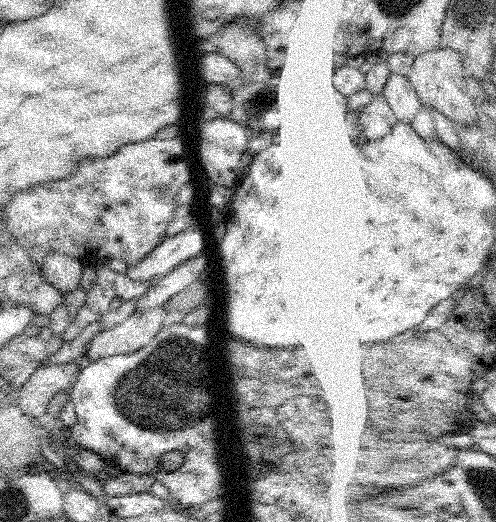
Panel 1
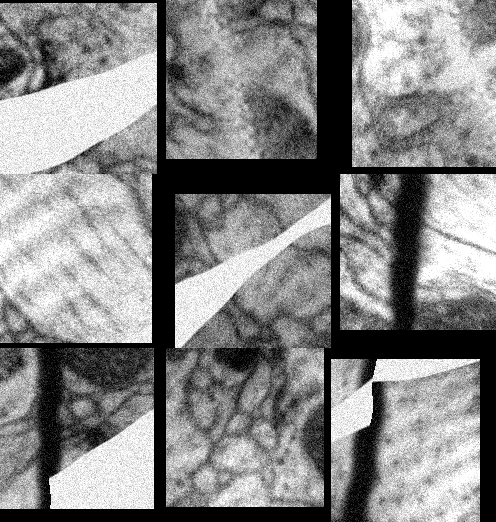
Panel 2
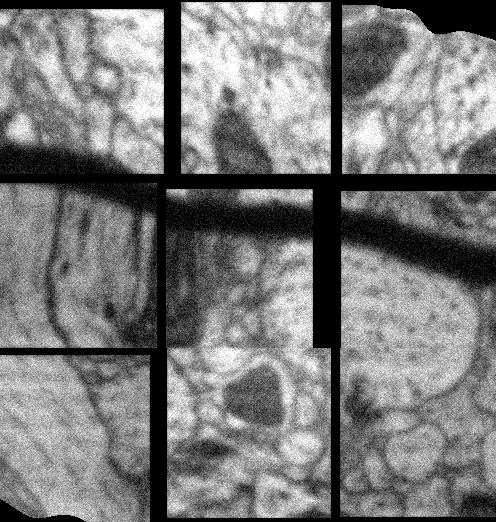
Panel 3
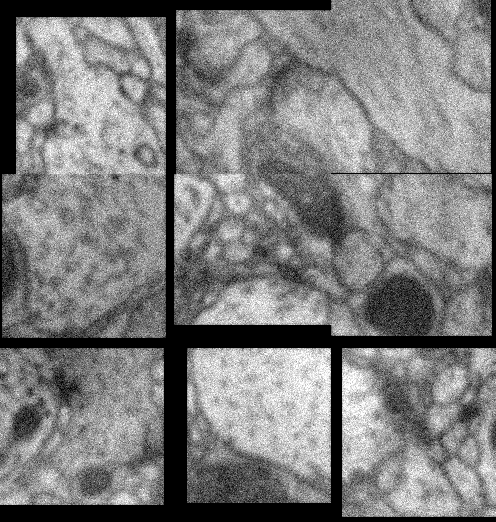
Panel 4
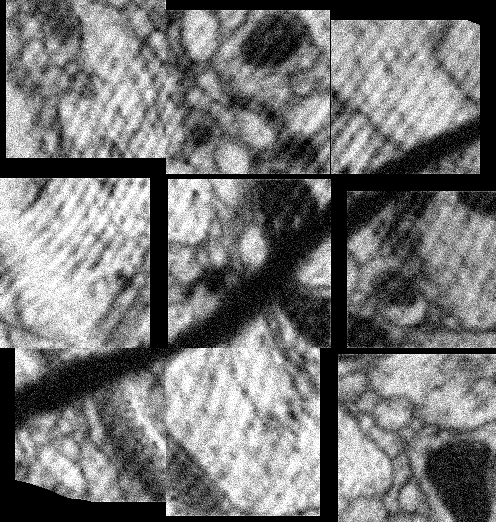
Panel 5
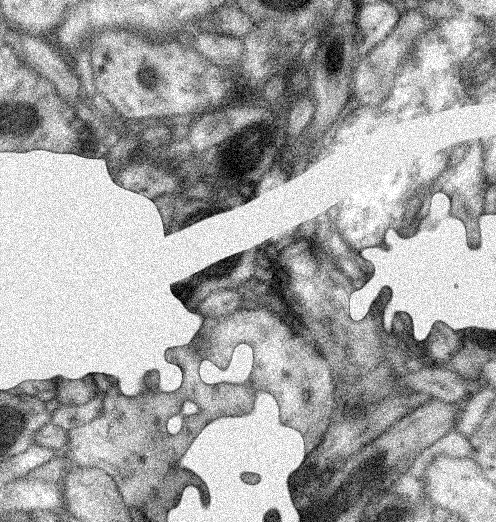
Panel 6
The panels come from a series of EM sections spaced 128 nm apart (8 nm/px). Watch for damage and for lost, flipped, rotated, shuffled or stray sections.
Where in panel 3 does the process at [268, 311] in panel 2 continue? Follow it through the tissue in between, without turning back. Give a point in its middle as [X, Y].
[138, 405]

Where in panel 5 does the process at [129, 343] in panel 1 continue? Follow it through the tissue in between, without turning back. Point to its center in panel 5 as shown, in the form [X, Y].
[168, 125]

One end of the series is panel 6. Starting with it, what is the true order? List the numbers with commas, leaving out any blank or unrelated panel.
6, 5, 4, 3, 2, 1

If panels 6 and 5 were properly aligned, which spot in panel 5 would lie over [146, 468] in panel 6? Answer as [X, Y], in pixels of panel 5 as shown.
[303, 466]

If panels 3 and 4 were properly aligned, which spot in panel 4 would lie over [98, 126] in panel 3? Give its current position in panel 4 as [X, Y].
[158, 91]

